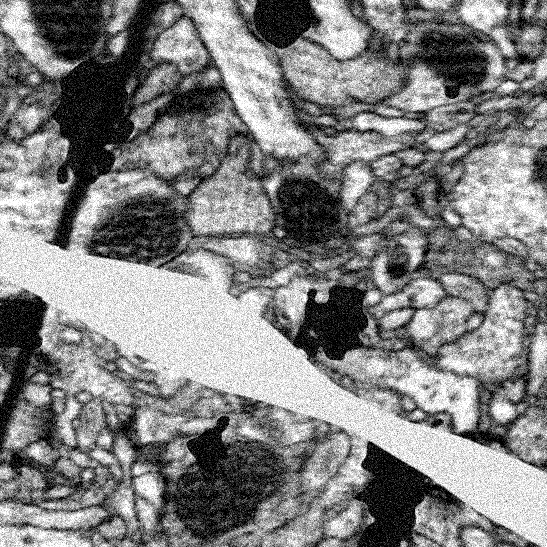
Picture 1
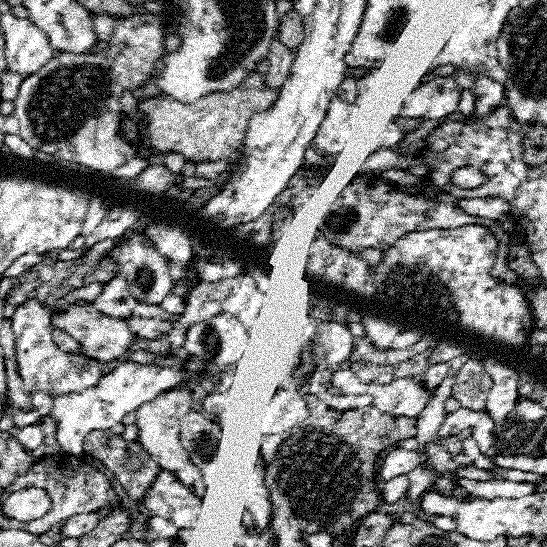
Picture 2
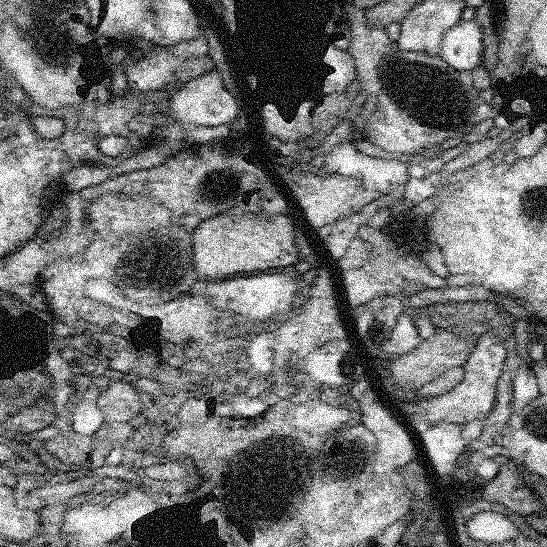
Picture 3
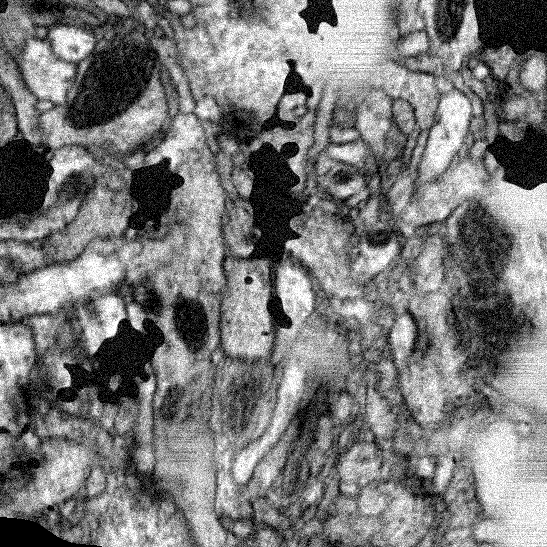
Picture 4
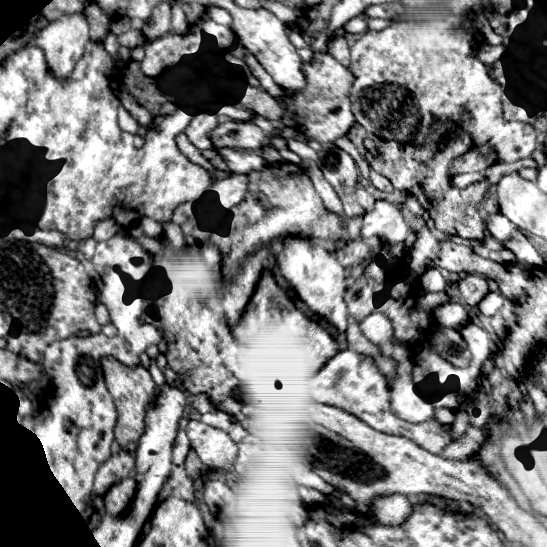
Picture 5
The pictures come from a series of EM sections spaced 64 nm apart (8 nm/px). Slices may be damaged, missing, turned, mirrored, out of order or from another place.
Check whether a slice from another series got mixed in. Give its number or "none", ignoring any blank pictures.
none

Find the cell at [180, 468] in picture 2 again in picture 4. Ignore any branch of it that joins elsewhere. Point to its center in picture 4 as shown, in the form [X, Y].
[465, 179]

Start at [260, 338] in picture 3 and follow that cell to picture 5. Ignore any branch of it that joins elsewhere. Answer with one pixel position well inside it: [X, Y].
[385, 217]

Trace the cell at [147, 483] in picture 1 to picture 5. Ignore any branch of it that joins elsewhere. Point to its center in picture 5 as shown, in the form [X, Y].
[499, 227]

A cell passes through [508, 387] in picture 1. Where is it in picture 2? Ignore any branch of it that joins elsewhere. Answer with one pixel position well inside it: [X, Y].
[21, 419]

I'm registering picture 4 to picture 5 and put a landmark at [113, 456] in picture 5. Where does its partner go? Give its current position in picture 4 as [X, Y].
[25, 249]

